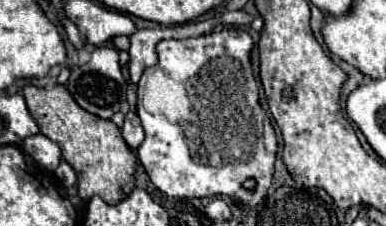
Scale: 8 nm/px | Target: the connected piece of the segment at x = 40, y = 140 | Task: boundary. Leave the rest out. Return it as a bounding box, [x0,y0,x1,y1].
[24,134,60,172]

